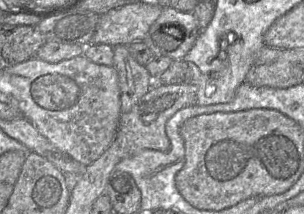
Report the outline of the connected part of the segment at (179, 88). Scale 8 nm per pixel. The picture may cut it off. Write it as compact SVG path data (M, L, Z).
M189 83L155 84L135 106L127 113L122 113L119 128L115 137L118 145L124 150L124 157L130 157L142 150L155 149L166 152L170 149L170 141L165 127L178 110L195 105L197 87Z

